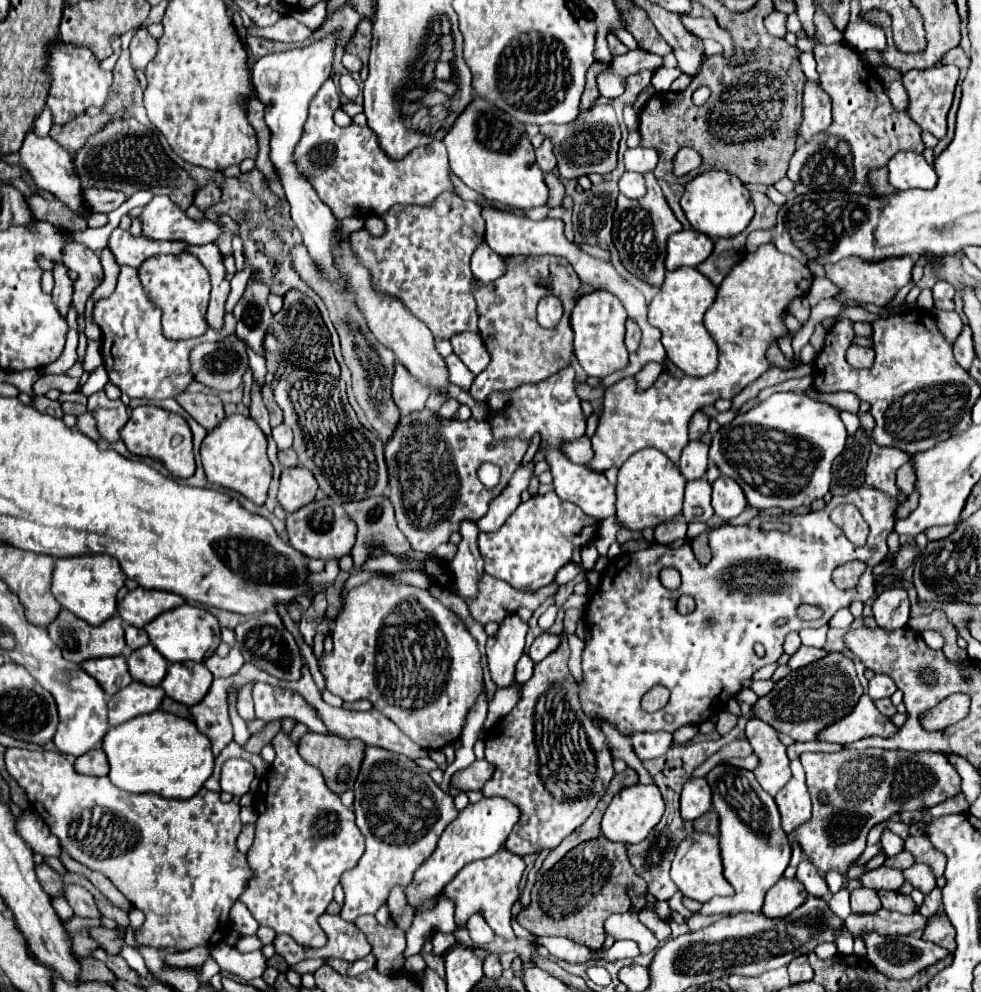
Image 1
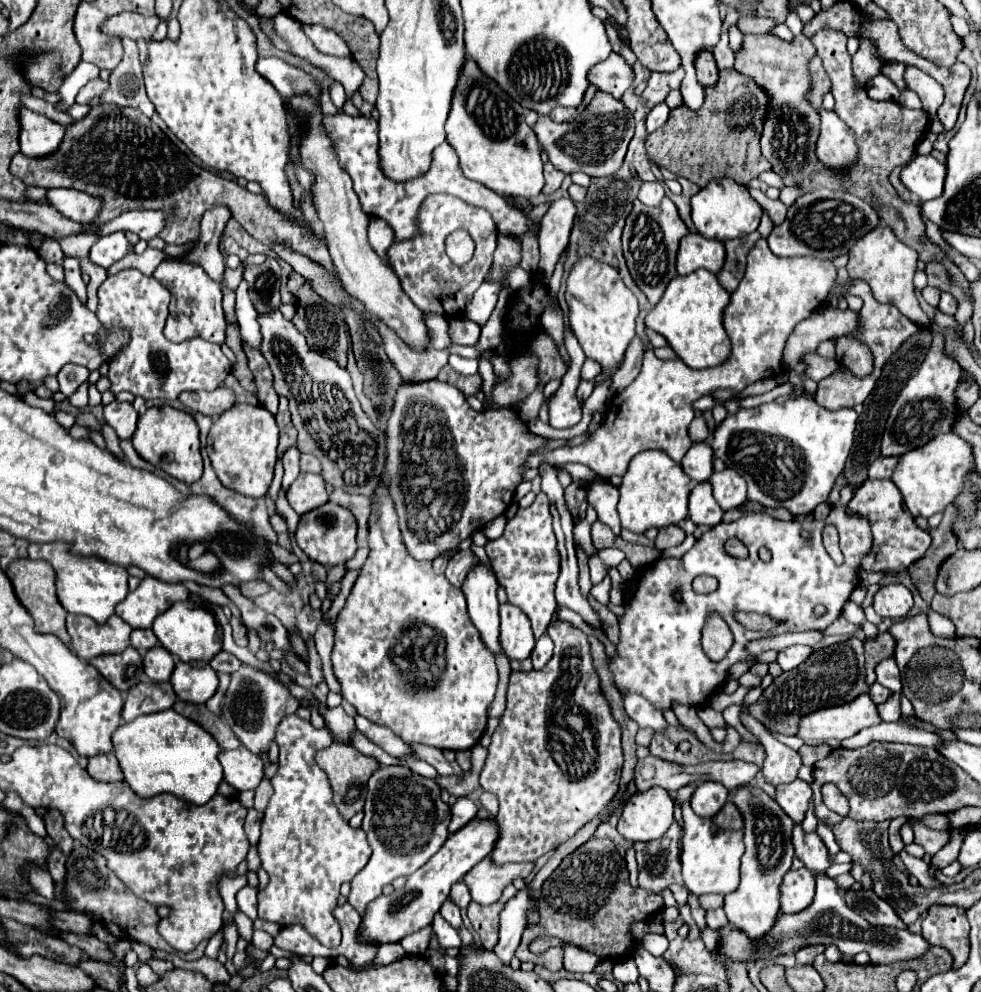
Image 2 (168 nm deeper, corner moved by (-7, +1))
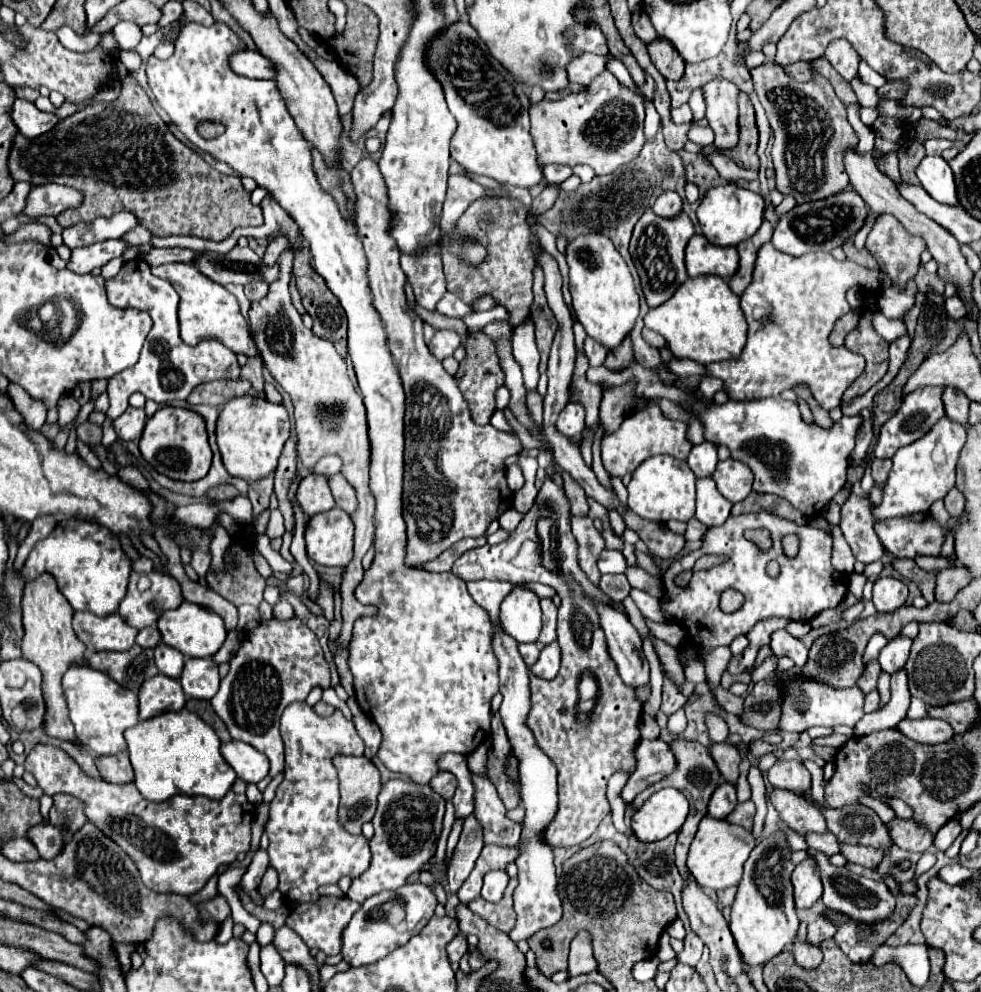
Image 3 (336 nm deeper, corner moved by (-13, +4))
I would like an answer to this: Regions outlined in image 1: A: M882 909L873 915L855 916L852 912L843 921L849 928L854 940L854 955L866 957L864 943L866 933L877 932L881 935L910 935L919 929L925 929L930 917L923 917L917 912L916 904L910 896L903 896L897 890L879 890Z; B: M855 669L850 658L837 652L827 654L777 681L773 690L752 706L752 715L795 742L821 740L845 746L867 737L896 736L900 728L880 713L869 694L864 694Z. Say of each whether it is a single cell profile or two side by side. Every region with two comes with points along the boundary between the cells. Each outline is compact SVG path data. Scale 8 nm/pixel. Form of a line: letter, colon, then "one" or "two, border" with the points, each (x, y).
A: two, border (882, 908), (884, 907), (903, 914), (916, 911)
B: two, border (864, 694), (846, 716), (825, 728), (819, 734), (818, 739)

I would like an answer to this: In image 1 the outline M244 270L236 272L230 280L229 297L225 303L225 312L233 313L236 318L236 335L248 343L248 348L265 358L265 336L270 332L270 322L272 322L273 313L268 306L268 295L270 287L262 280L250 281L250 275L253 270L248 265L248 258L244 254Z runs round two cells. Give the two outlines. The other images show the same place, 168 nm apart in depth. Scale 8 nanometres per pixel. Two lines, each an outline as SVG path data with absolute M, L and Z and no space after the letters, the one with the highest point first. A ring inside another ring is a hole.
M244 254L244 270L240 272L236 272L235 276L230 280L230 290L229 297L227 297L227 301L225 303L225 312L232 313L233 309L235 309L235 305L239 302L239 299L243 297L243 292L245 292L245 288L247 287L247 283L250 281L250 275L253 270L250 269L248 265L248 258Z
M262 280L247 283L243 297L233 309L236 335L248 343L248 348L265 358L265 336L270 332L273 313L268 306L270 287Z

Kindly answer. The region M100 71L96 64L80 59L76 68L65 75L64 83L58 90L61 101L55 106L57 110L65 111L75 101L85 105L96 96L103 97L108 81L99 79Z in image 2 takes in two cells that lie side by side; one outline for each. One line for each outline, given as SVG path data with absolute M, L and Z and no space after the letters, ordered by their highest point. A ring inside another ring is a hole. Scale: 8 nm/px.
M81 60L71 73L65 75L64 83L58 90L61 101L55 106L57 110L65 111L67 107L74 104L76 96L82 87L86 86L91 80L99 79L101 68L96 64Z
M101 79L91 80L91 82L88 82L86 86L80 89L75 101L81 105L85 105L96 96L103 97L105 88L108 88L108 81L105 82Z

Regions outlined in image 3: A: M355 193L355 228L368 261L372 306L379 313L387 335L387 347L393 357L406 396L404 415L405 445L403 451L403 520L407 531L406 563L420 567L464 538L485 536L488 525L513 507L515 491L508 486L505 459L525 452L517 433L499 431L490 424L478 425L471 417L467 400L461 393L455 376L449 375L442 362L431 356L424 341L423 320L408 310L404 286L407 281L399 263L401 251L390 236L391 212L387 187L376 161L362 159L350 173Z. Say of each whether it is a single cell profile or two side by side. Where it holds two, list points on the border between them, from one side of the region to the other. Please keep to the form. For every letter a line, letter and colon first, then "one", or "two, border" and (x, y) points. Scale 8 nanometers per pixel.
A: one

